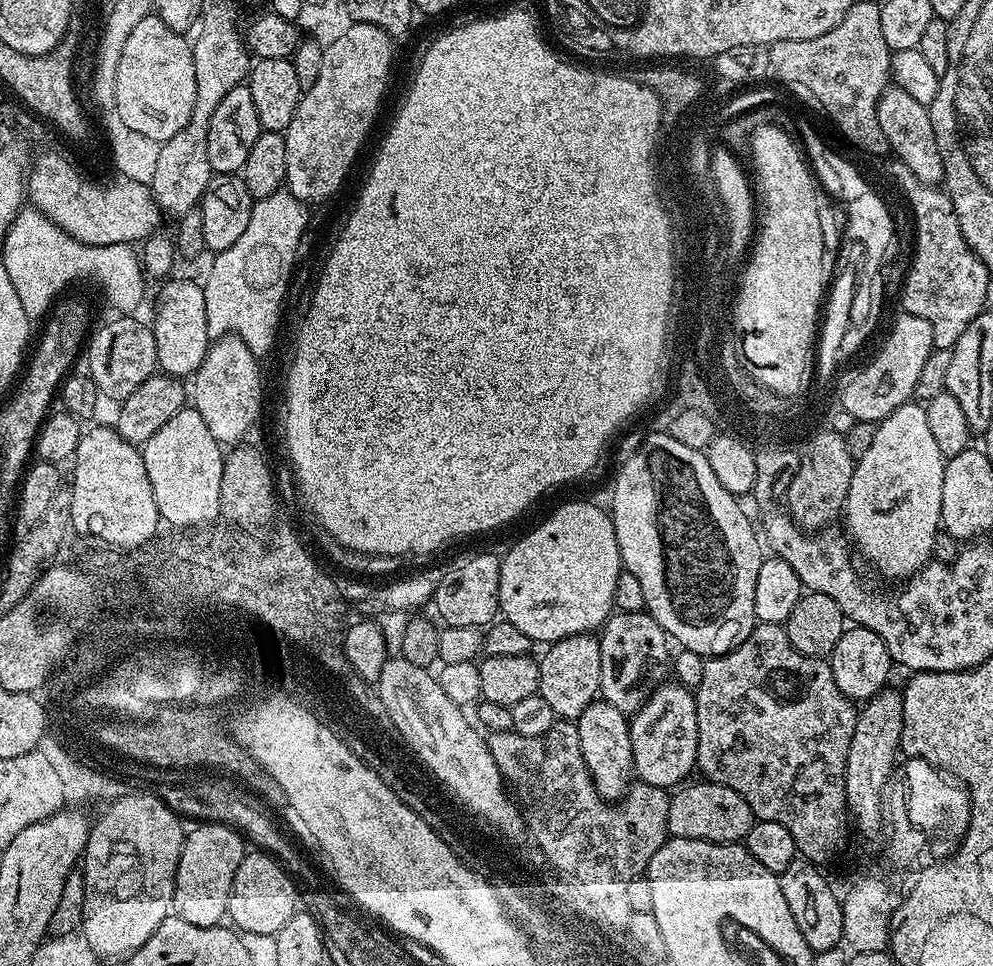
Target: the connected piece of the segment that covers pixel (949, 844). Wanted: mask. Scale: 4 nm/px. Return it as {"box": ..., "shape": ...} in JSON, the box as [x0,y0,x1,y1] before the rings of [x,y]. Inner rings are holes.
{"box":[904,757,972,859],"shape":[[[909,757],[904,763],[905,808],[912,826],[921,830],[925,835],[932,835],[933,857],[943,859],[951,855],[959,840],[969,826],[972,816],[972,804],[967,789],[961,785],[948,782],[943,773],[932,767],[920,757]]]}

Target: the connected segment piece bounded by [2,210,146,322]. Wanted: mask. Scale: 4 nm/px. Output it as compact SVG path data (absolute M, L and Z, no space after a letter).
M19 212L7 238L2 241L2 248L2 266L6 274L10 274L10 282L14 282L14 291L18 293L18 302L22 302L22 310L26 310L28 319L33 322L39 321L39 316L40 319L47 317L50 309L57 303L56 295L63 288L70 287L75 280L93 280L104 291L105 298L117 308L115 311L120 314L135 313L136 307L146 298L146 273L141 257L133 245L83 244L66 234L66 230L62 230L41 212Z

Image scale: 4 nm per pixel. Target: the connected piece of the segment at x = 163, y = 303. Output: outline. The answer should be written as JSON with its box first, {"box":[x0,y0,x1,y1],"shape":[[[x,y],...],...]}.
{"box":[150,280,210,378],"shape":[[[192,280],[163,281],[160,293],[154,296],[156,302],[156,317],[150,325],[156,343],[156,362],[161,373],[181,378],[191,378],[196,375],[198,366],[208,353],[210,337],[206,322],[206,298],[204,289]]]}

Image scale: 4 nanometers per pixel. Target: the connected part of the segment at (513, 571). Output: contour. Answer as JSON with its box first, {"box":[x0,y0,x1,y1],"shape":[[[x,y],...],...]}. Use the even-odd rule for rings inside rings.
{"box":[499,498,622,642],"shape":[[[572,498],[572,509],[564,510],[561,506],[554,507],[553,512],[546,515],[548,525],[540,528],[540,532],[536,536],[530,538],[530,542],[525,542],[520,548],[513,547],[511,549],[512,556],[504,556],[502,560],[503,567],[506,569],[506,586],[500,589],[500,610],[499,615],[505,620],[509,620],[514,626],[518,626],[518,630],[522,630],[522,634],[526,634],[533,642],[555,642],[562,638],[570,638],[574,634],[582,634],[583,632],[595,633],[602,625],[607,622],[609,616],[614,611],[612,599],[614,598],[614,586],[618,586],[618,578],[622,571],[620,563],[620,547],[618,546],[618,538],[614,530],[614,522],[604,520],[604,515],[596,518],[595,510],[589,510],[581,498]]]}

